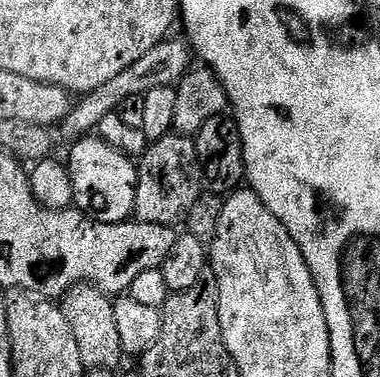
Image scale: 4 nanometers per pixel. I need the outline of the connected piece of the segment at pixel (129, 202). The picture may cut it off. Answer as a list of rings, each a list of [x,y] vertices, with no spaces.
[[[97,135],[79,137],[71,145],[74,146],[70,149],[68,172],[77,212],[109,225],[131,220],[134,212],[134,189],[138,185],[135,162]]]

